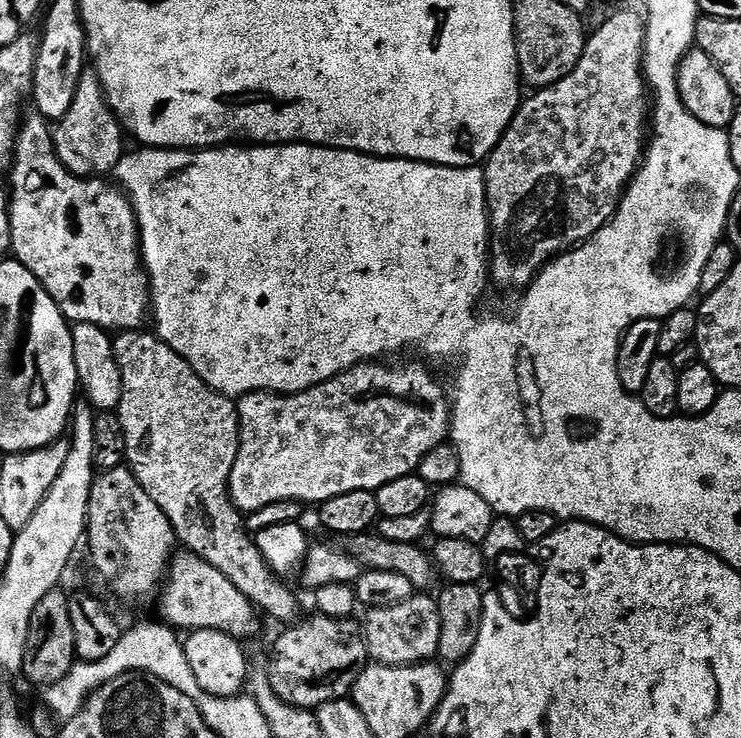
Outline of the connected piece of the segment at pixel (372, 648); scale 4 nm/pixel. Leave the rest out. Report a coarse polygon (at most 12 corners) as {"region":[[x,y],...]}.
{"region":[[413,594],[362,620],[369,657],[389,668],[440,650],[440,605]]}

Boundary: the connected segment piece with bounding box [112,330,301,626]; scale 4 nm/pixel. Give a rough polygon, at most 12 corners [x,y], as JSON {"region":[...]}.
{"region":[[155,331],[113,339],[126,464],[177,541],[301,619],[228,492],[240,410]]}

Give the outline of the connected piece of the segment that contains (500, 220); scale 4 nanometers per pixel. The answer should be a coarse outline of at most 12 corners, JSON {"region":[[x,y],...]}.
{"region":[[639,11],[521,103],[483,165],[490,280],[615,216],[650,124]]}

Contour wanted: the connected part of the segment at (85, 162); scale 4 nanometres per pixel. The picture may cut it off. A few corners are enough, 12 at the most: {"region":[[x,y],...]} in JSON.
{"region":[[95,71],[55,125],[75,176],[115,173],[126,133]]}

